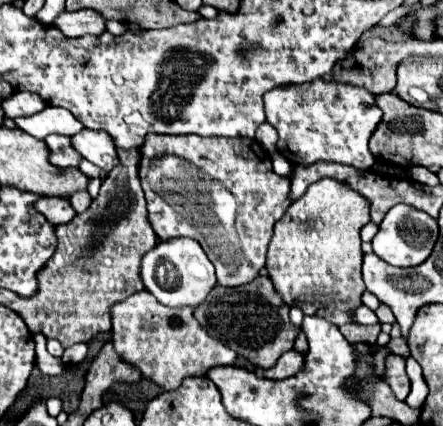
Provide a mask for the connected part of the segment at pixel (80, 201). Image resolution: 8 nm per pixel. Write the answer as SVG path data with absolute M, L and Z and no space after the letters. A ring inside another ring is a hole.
M78 190L78 194L72 194L70 196L70 204L72 204L72 208L80 214L80 212L84 212L88 206L90 206L90 202L92 202L92 198L90 198L90 194L86 192L86 190Z

